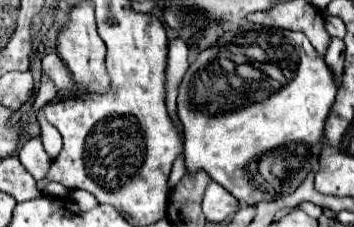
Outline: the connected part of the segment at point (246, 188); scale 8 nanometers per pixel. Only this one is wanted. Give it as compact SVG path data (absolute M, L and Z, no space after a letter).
M255 27L253 35L241 33L241 37L249 37L251 43L259 45L265 51L271 63L277 63L277 69L283 75L283 79L279 79L283 87L277 89L275 95L271 95L263 103L253 103L251 107L243 107L243 111L233 111L231 115L203 115L203 111L191 111L191 107L187 107L187 101L193 105L193 101L189 99L189 83L203 63L196 61L190 65L183 81L179 83L177 115L185 135L183 157L187 173L195 175L199 171L205 171L239 203L255 205L268 195L255 189L245 172L249 161L255 161L261 155L275 151L287 143L303 143L307 145L309 155L313 155L317 145L321 145L323 125L329 115L331 103L335 101L337 85L333 73L327 69L325 61L317 55L303 33L273 27Z

